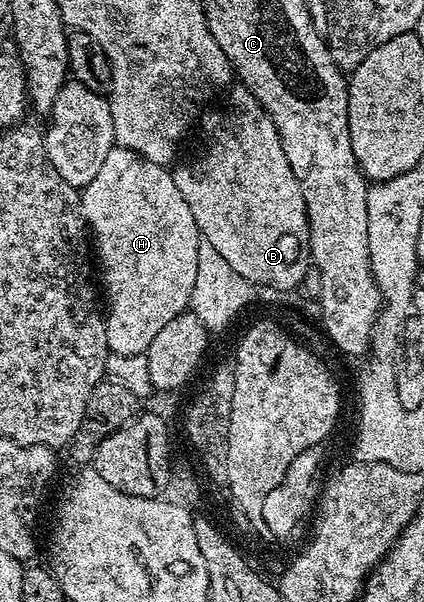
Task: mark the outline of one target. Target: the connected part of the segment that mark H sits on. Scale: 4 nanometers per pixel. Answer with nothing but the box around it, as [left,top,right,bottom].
[79,148,201,356]

